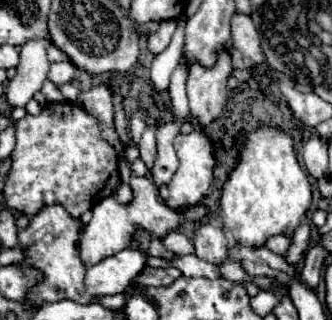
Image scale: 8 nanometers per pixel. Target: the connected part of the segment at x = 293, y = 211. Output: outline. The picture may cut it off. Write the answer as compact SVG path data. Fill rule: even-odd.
M259 126L259 130L245 134L243 136L243 148L239 154L239 164L231 172L229 180L223 186L223 194L221 194L223 226L233 234L237 246L259 248L259 246L265 246L265 242L271 236L277 236L277 234L291 236L297 230L309 204L311 204L311 186L309 186L307 174L301 170L301 166L297 162L289 134L267 128L267 126Z

